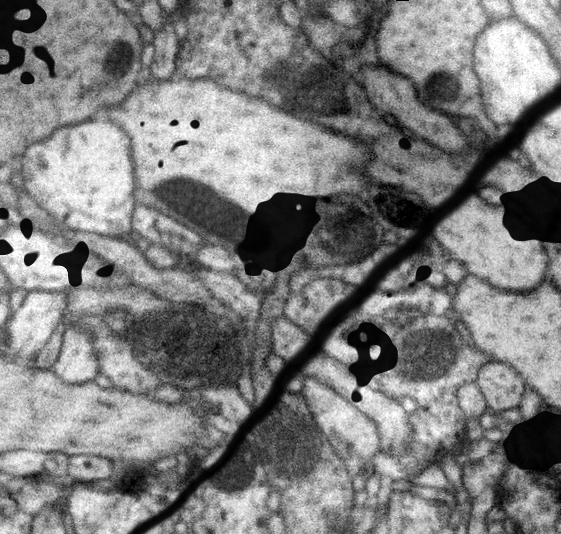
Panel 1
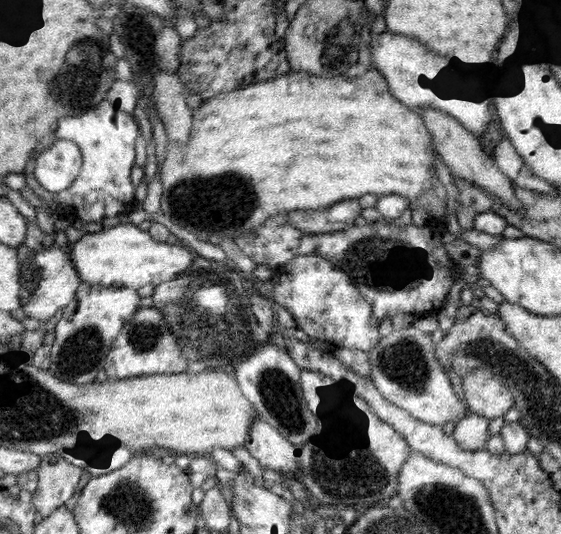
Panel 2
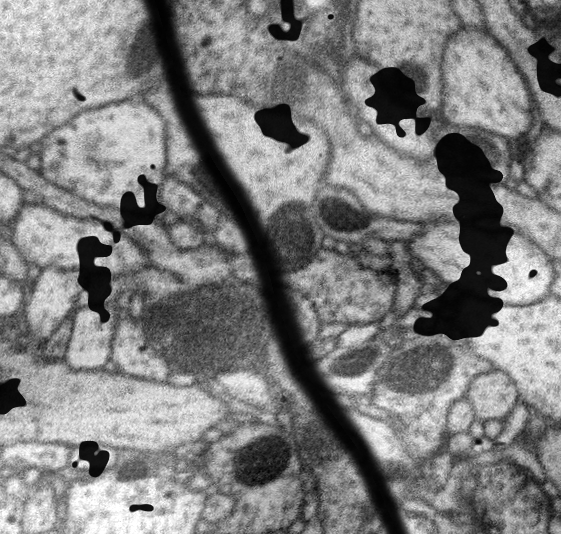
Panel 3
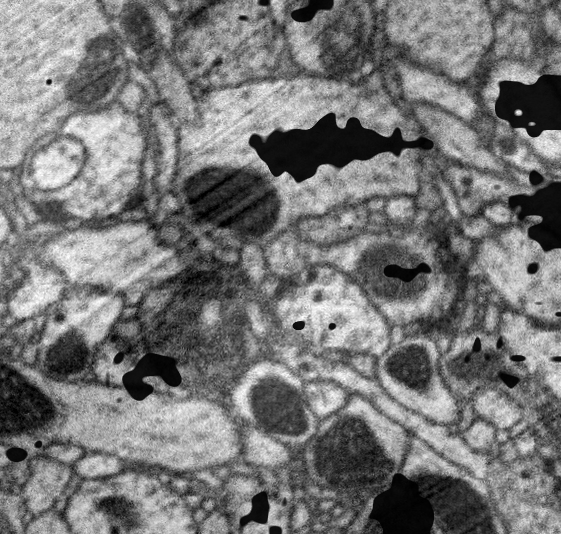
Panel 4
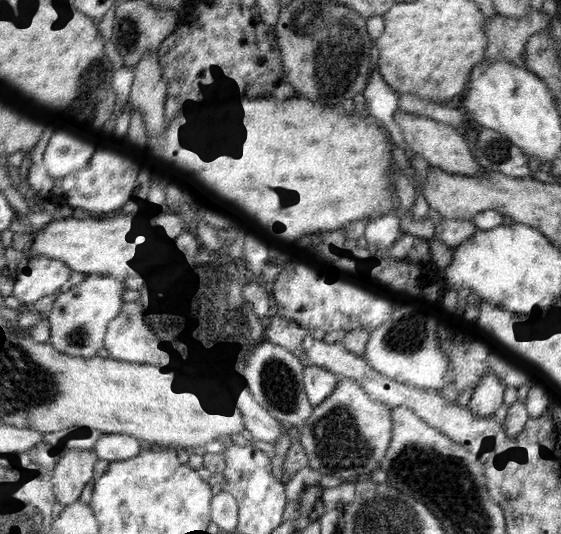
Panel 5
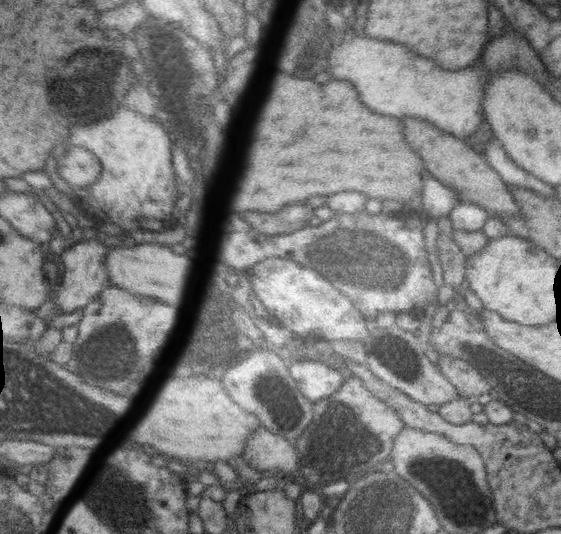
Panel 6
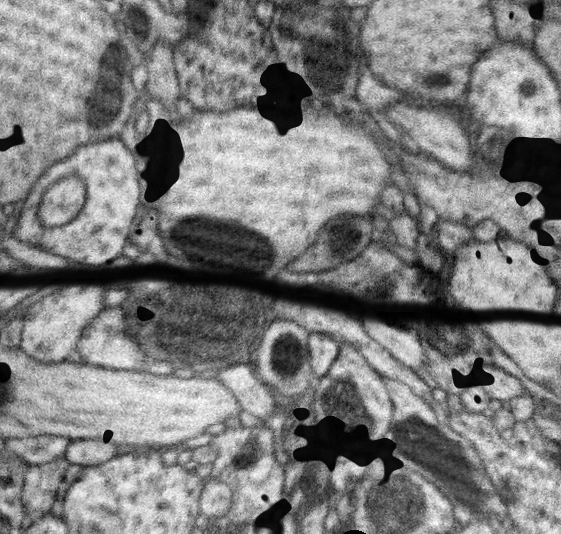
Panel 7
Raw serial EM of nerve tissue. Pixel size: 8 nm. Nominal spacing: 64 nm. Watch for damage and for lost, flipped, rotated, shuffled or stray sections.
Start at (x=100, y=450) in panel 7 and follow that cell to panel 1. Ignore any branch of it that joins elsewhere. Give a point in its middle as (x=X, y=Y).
(x=82, y=469)

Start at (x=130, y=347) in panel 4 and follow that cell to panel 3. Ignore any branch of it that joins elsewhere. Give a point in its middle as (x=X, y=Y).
(x=128, y=353)

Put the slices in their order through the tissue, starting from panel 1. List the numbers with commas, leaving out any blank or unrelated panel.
1, 3, 7, 5, 4, 2, 6

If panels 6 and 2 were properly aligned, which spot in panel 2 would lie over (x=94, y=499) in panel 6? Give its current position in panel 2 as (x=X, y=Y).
(x=114, y=513)

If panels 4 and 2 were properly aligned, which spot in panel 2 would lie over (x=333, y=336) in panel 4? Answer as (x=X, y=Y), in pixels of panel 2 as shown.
(x=323, y=322)

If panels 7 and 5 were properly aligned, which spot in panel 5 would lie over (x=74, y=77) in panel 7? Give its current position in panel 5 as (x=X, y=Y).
(x=55, y=95)

